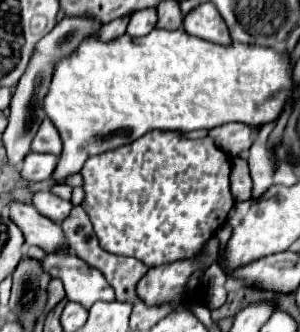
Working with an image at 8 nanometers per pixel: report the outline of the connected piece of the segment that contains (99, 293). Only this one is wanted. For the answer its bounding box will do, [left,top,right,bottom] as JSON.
[41,251,115,309]

